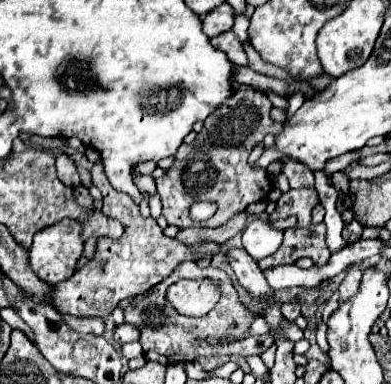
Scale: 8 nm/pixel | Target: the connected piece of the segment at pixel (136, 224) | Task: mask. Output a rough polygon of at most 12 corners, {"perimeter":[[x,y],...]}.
{"perimeter":[[94,162],[92,184],[120,238],[98,238],[94,258],[54,286],[60,314],[106,316],[184,260],[224,244],[186,246],[144,218]]}

